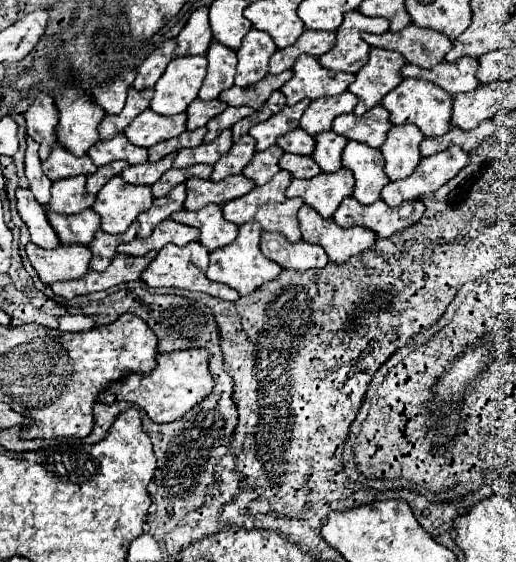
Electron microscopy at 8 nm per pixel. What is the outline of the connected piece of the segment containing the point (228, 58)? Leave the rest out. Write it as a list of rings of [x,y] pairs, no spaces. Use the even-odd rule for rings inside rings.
[[[213,42],[207,50],[207,60],[209,60],[209,68],[207,68],[207,78],[199,90],[199,98],[201,100],[213,100],[219,98],[219,94],[227,88],[233,86],[233,78],[235,78],[235,66],[237,66],[237,54],[219,44]]]

